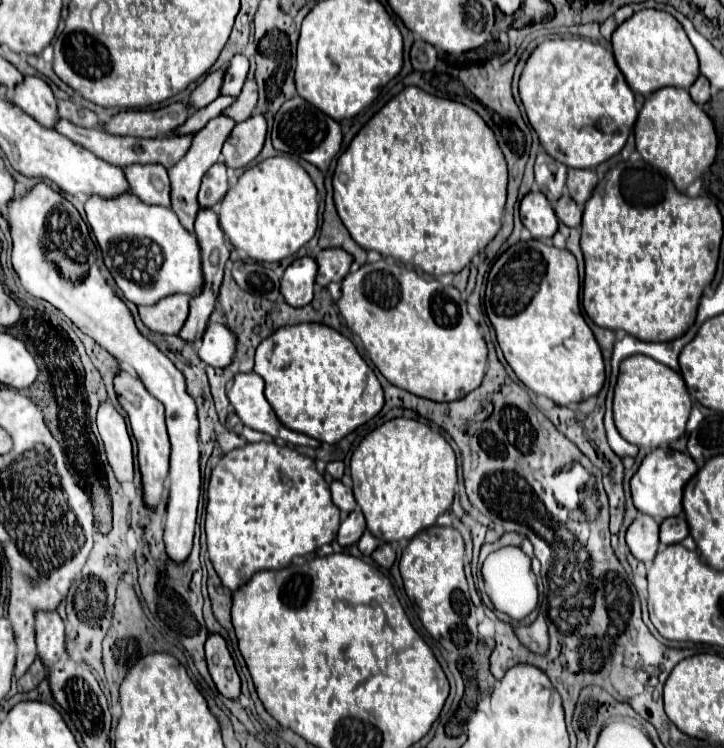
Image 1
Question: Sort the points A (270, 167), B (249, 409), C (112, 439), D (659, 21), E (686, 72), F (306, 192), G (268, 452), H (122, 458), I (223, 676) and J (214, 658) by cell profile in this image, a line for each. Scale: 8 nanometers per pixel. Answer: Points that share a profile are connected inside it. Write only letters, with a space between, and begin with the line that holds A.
A F
B
C H
D E
G
I J

